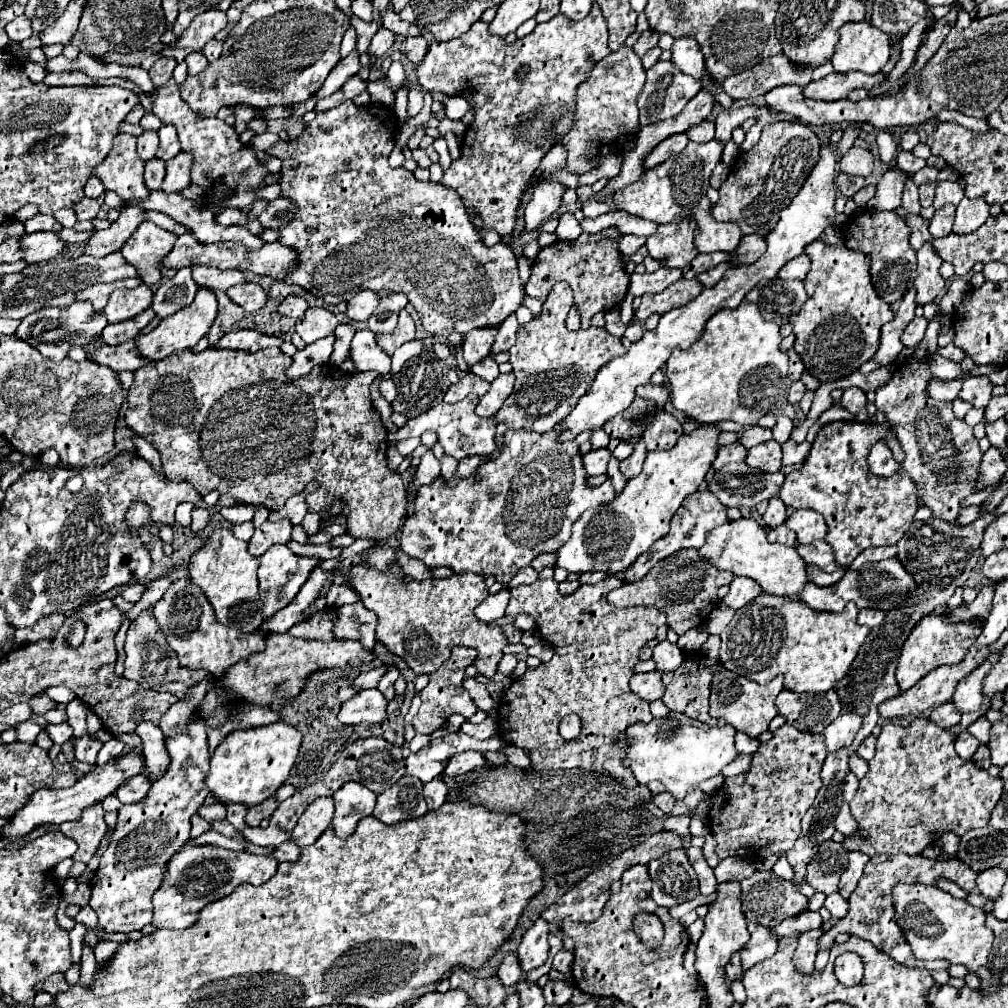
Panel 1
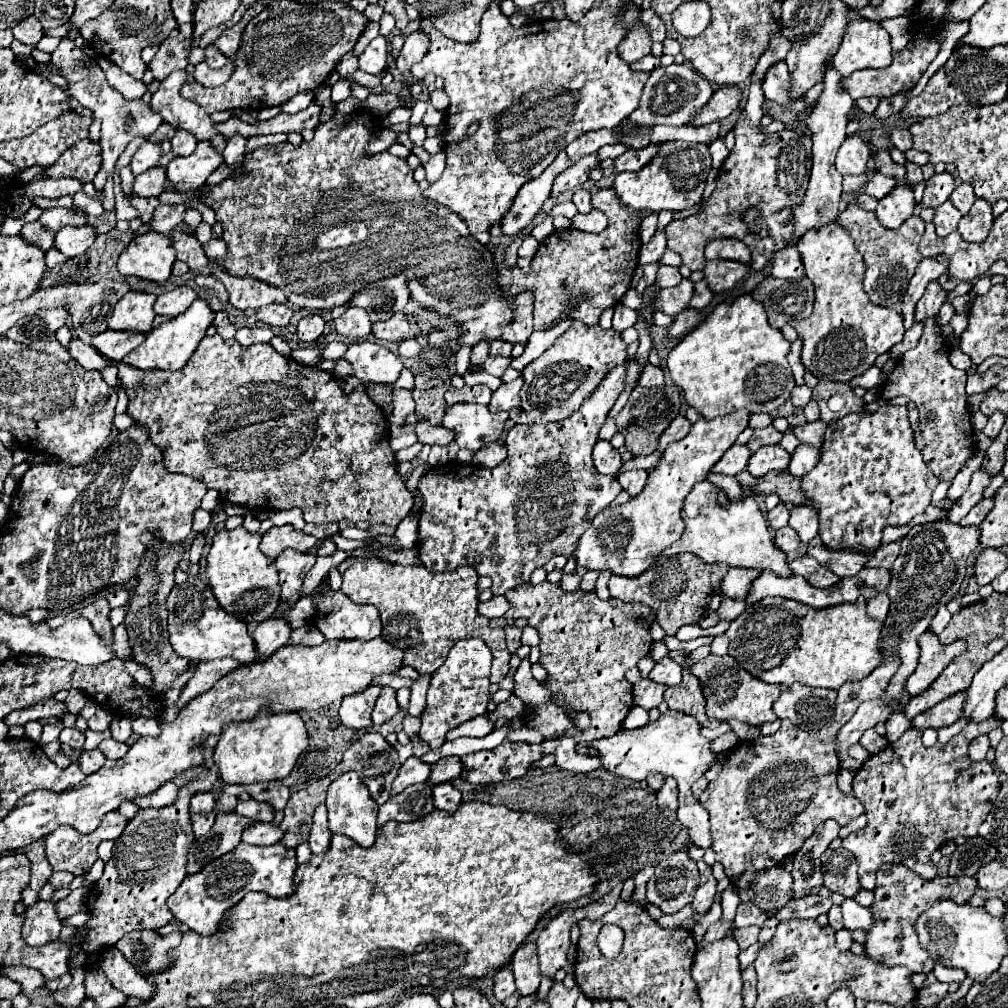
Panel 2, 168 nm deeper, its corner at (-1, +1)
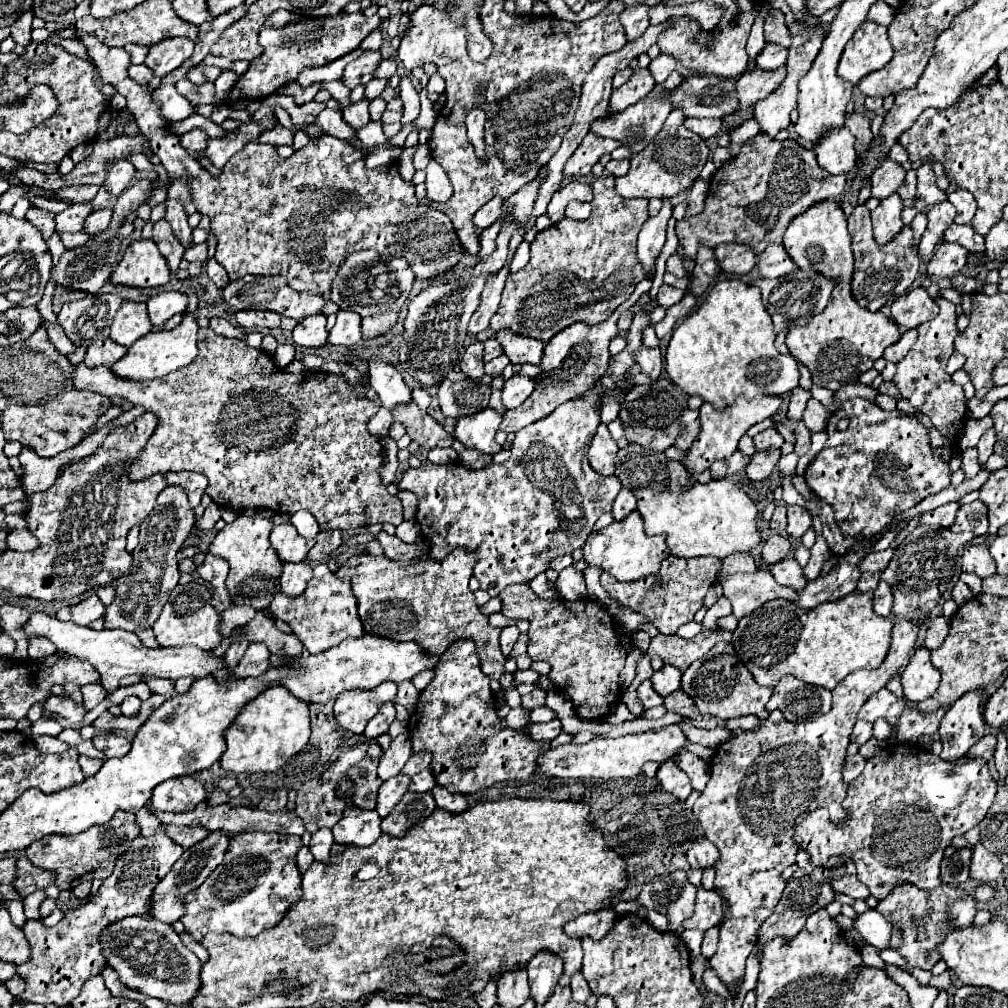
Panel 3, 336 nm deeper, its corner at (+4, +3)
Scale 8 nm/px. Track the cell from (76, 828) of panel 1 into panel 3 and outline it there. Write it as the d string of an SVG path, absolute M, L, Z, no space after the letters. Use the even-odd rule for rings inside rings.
M115 814L107 826L93 826L91 830L77 834L77 836L63 836L63 834L51 834L47 838L41 838L39 842L33 842L27 848L27 858L31 864L43 868L43 870L55 870L57 872L57 886L61 890L71 890L79 882L95 880L95 878L107 878L111 874L111 868L115 866L115 858L123 854L123 850L129 848L131 840L139 834L139 826L135 822L135 814Z

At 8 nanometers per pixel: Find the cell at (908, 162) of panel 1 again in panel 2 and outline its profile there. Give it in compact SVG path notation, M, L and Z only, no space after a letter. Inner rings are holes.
M906 162L906 182L914 188L916 184L920 184L924 178L922 178L922 168L918 164L912 164L912 162Z

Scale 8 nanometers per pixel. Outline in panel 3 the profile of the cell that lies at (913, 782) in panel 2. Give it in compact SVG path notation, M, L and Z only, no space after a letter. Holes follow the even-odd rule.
M889 744L889 746L881 748L879 754L875 754L873 758L869 758L867 764L865 764L865 768L863 768L863 772L861 772L853 782L849 782L847 798L845 798L845 802L843 802L843 808L849 810L851 818L849 818L841 828L837 828L837 826L829 820L827 810L817 808L817 810L809 812L807 818L795 828L795 842L799 844L799 848L807 848L807 850L809 850L809 854L811 854L811 864L815 864L815 866L825 866L831 856L847 854L847 856L853 860L853 864L857 866L857 878L869 888L871 896L875 896L875 898L885 898L885 896L891 892L891 886L895 886L895 882L911 882L911 884L915 884L915 886L919 886L919 888L923 888L923 890L935 890L937 886L941 886L939 864L941 864L941 858L943 858L943 850L951 844L951 840L953 840L955 836L961 836L961 834L969 832L971 828L975 828L975 826L985 818L989 806L991 806L993 800L995 800L995 794L997 794L997 784L995 784L995 780L993 780L993 776L991 776L991 772L989 772L987 762L983 762L983 760L979 760L979 758L968 758L964 756L959 758L957 762L945 762L945 760L941 760L937 754L933 754L931 750L923 750L923 748L919 748L919 746L917 746L917 748L905 748L905 752L899 752L899 750L895 750L895 744Z

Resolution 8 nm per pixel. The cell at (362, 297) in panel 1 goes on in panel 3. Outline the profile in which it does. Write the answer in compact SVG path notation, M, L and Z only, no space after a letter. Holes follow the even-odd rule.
M339 310L337 322L329 332L329 342L335 346L353 346L361 340L361 316L353 314L351 310Z

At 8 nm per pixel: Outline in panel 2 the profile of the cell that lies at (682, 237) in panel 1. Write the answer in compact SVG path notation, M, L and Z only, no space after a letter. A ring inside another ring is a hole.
M752 80L748 102L744 106L742 116L738 118L734 126L736 144L718 172L718 182L716 182L716 188L708 204L702 210L698 210L698 214L692 214L684 220L674 220L666 226L668 248L676 250L690 270L702 270L706 266L704 248L708 242L716 238L736 238L750 248L754 256L754 270L758 272L764 268L764 264L768 264L768 260L772 258L776 250L784 248L784 240L792 236L792 208L800 204L800 196L804 196L808 188L808 172L812 168L812 140L810 136L802 136L794 130L782 130L778 134L764 134L760 130L762 102L764 102L762 84L756 84L756 80Z

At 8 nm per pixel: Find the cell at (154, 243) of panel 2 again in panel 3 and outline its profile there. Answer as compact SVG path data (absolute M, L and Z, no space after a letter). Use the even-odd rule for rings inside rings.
M135 240L125 250L111 280L113 284L151 288L167 284L171 280L171 270L153 240Z

